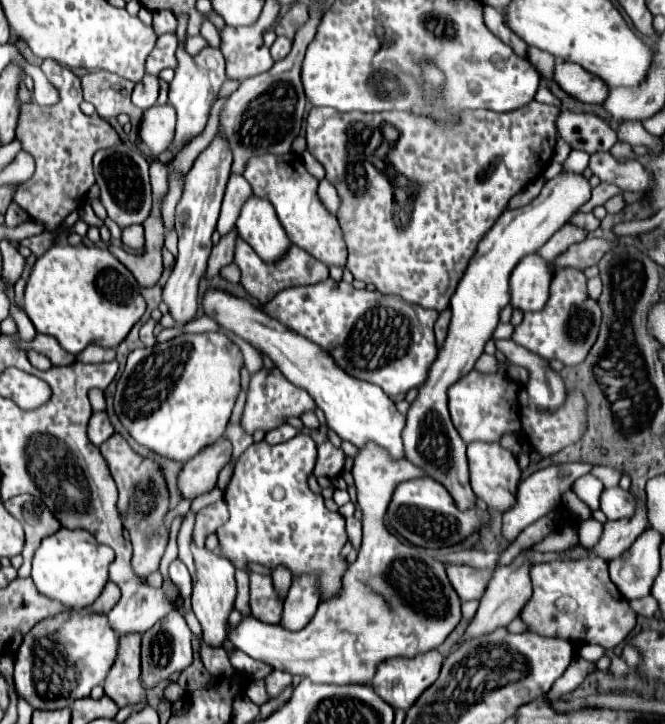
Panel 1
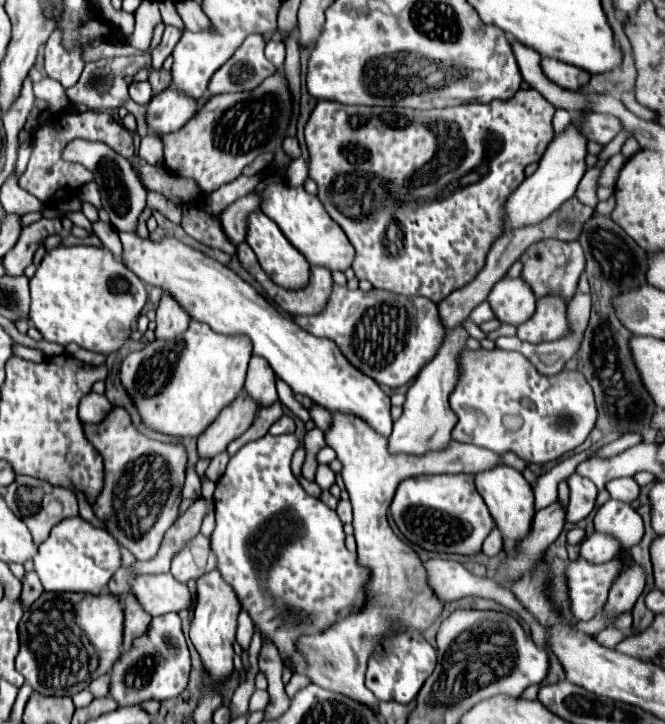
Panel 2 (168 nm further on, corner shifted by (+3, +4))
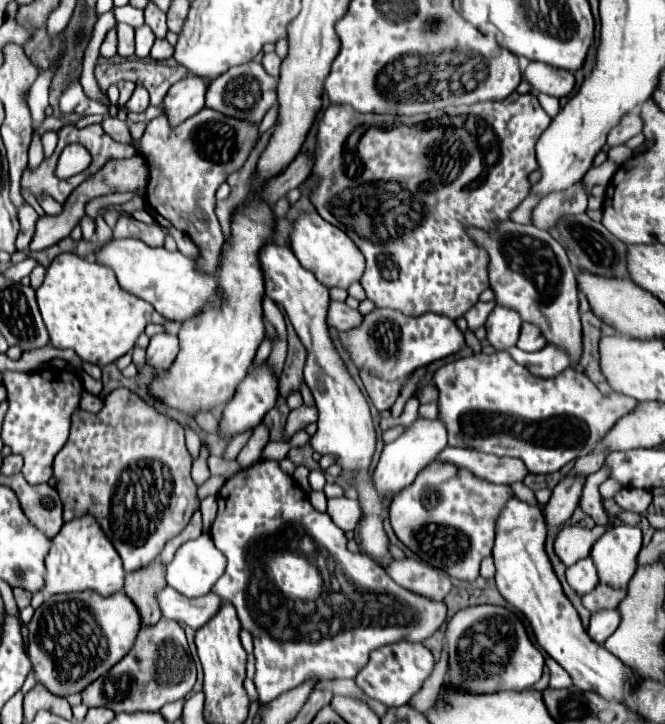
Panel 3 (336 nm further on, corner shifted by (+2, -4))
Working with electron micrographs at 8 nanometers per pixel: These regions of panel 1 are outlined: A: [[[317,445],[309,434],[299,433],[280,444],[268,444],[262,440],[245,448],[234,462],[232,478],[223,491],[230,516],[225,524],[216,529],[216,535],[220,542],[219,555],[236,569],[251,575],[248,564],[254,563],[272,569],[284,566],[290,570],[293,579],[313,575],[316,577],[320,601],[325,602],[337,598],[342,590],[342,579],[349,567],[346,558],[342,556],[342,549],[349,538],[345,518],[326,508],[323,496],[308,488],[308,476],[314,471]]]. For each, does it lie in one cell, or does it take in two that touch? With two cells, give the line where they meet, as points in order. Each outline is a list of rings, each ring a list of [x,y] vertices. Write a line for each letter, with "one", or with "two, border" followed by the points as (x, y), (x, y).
A: one

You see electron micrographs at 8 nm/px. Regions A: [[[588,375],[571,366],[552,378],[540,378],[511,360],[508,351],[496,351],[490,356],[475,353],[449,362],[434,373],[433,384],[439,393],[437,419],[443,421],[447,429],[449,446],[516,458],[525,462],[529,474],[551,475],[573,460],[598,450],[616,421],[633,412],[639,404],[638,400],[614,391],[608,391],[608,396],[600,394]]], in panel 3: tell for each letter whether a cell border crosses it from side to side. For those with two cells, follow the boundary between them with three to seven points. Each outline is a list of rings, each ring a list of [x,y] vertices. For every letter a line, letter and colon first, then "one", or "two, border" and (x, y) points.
A: one

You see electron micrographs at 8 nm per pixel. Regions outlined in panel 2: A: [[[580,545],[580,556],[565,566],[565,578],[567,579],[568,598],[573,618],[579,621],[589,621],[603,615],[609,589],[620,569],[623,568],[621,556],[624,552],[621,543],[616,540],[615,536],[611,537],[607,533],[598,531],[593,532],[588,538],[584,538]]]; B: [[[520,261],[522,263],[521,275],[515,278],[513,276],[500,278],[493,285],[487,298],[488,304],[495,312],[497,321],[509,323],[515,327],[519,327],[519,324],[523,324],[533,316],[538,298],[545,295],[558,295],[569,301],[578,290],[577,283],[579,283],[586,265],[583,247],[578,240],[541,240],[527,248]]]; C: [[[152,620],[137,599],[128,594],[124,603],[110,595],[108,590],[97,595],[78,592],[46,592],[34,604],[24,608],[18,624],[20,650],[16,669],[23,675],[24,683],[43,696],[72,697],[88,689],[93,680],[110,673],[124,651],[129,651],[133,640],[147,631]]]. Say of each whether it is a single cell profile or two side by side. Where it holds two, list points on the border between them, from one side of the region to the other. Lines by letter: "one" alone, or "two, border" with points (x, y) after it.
A: two, border (580, 554), (585, 559), (594, 563), (603, 563), (615, 556), (620, 557)
B: two, border (519, 275), (526, 281), (537, 298)
C: two, border (123, 603), (121, 645), (123, 651)

